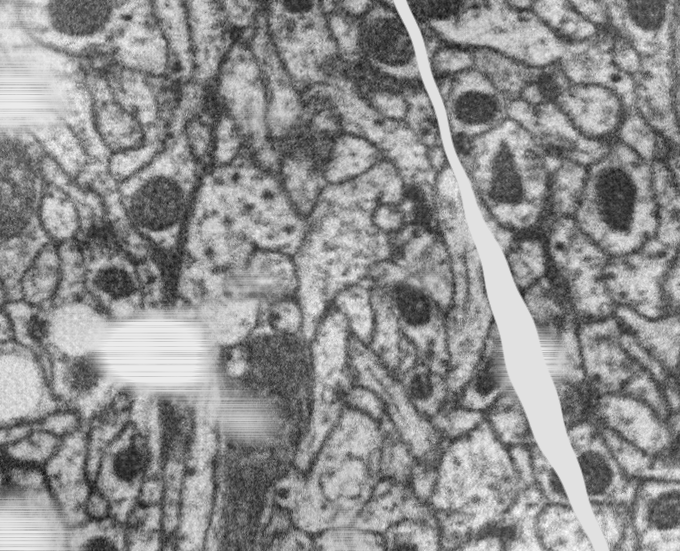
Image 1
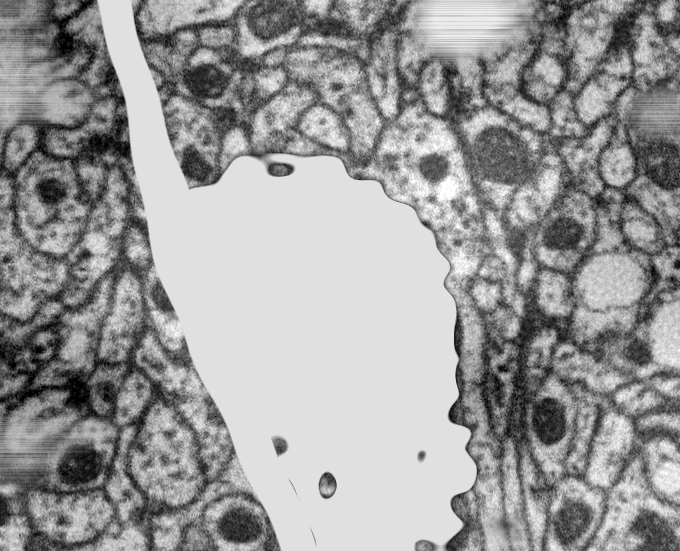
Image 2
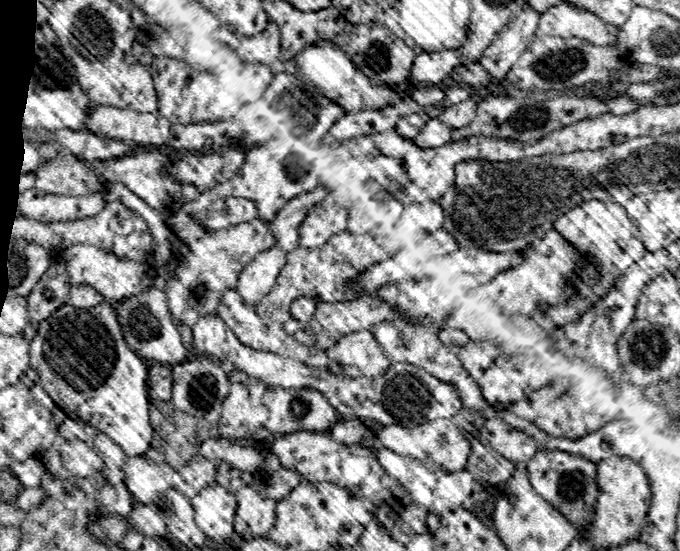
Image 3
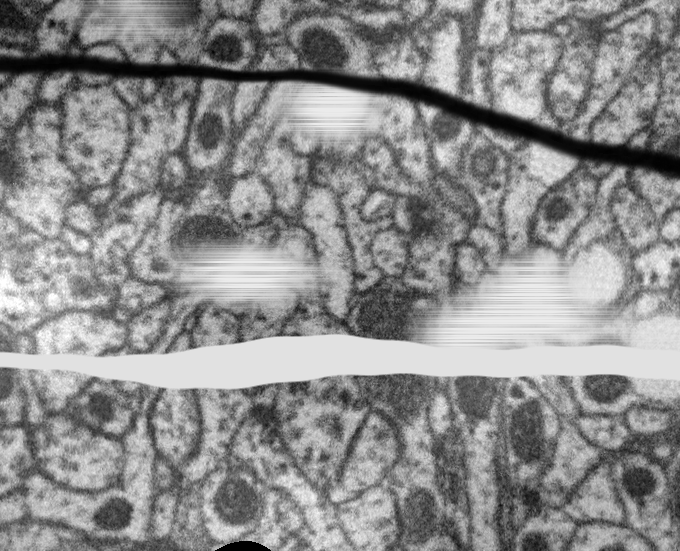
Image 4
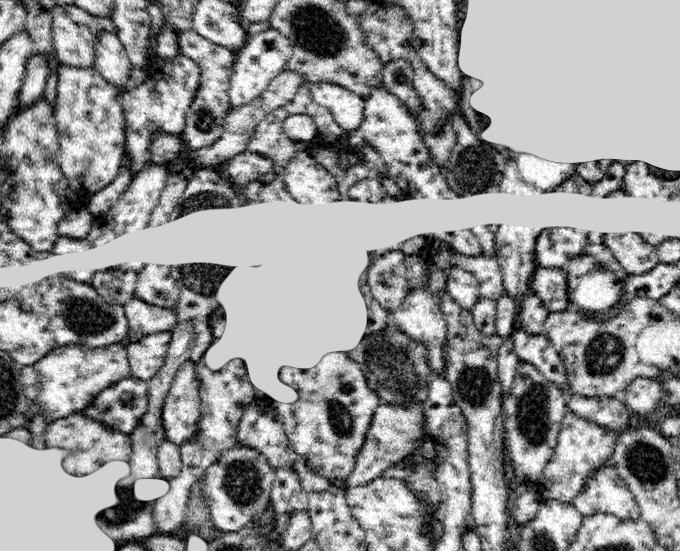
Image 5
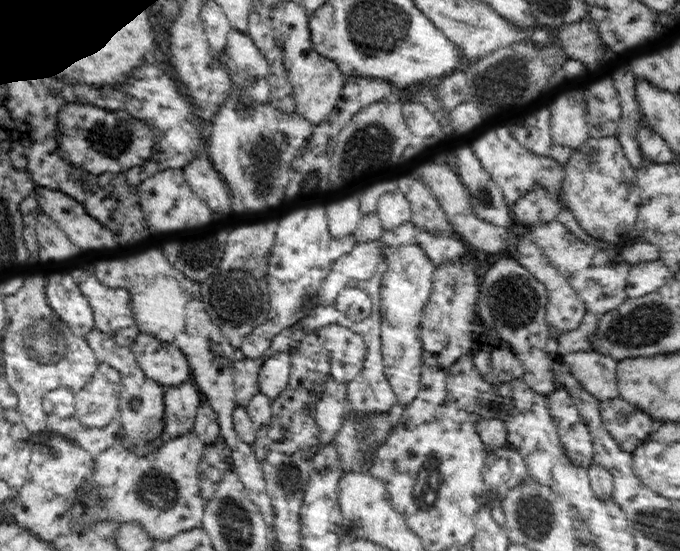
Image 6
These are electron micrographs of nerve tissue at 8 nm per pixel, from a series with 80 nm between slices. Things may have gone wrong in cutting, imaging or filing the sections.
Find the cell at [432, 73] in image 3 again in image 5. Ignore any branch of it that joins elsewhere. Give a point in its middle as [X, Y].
[549, 283]

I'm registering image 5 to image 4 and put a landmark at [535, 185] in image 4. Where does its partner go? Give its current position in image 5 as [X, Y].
[526, 189]

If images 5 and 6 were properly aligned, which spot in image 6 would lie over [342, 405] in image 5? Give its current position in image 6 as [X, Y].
[420, 471]

